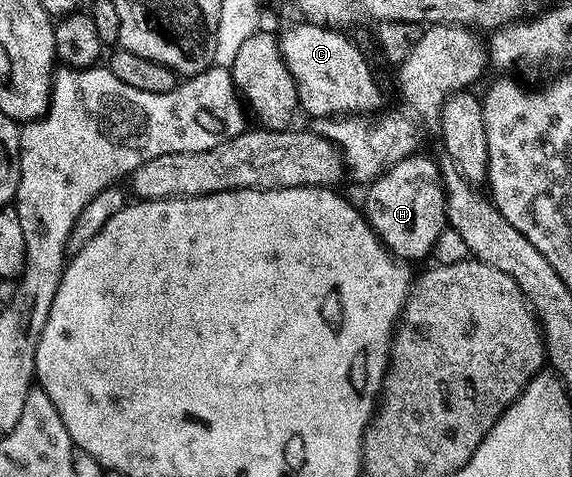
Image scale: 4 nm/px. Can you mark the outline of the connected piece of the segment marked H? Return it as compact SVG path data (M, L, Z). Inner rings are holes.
M423 152L413 153L405 160L393 164L393 168L389 168L380 178L376 178L366 190L367 199L361 202L361 209L373 232L383 242L383 247L395 255L396 259L408 264L416 264L415 262L421 261L423 257L426 259L433 244L437 244L437 236L441 236L441 232L448 226L440 163L426 158Z

